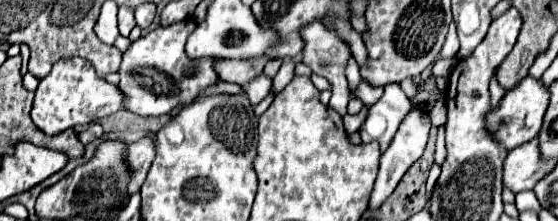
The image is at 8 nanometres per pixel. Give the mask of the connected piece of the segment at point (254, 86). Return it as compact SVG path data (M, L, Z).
M259 75L257 79L253 79L249 85L243 85L243 89L247 91L247 97L251 101L251 105L257 105L271 89L271 81L265 75Z

